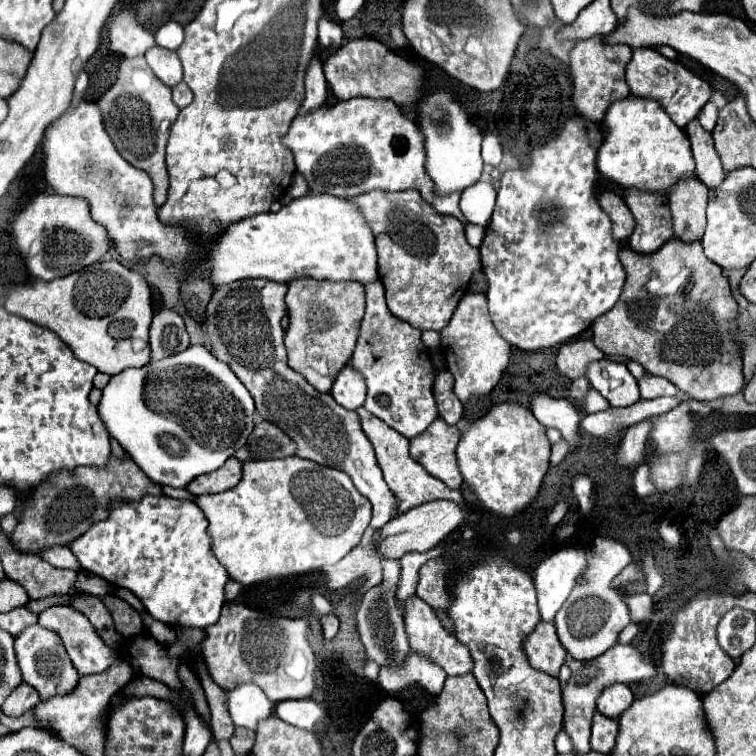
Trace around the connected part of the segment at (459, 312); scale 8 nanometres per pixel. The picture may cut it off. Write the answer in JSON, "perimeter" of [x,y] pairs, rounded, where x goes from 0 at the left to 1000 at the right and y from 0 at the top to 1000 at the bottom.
{"perimeter":[[[618,388],[602,414],[597,427],[583,438],[583,467],[591,488],[602,499],[602,522],[610,533],[628,522],[644,522],[663,501],[673,483],[676,456],[657,440],[652,425],[647,422],[644,396],[636,388]]]}

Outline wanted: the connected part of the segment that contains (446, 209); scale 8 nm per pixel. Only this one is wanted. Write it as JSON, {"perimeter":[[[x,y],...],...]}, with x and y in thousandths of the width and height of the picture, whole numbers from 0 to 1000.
{"perimeter":[[[597,255],[591,261],[581,261],[581,279],[589,284],[599,284],[612,292],[612,282],[607,276],[607,255]]]}

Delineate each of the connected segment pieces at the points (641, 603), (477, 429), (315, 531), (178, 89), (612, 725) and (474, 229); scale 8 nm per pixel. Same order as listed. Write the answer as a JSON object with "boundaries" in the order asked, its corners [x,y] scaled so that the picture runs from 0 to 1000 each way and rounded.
{"boundaries":[[[[843,784],[843,787],[829,787],[829,803],[832,804],[835,819],[839,824],[858,821],[864,810],[864,795],[861,787],[856,784]]],[[[660,533],[652,538],[649,554],[631,554],[612,570],[603,594],[607,620],[639,671],[676,684],[705,663],[726,620],[729,586],[721,570],[702,544],[687,533]]],[[[393,602],[377,607],[321,610],[321,631],[308,647],[287,655],[266,655],[258,663],[276,689],[274,705],[279,710],[282,734],[300,753],[303,763],[319,774],[356,769],[361,763],[398,761],[440,747],[478,716],[480,702],[491,689],[491,665],[485,665],[470,647],[459,626]]],[[[237,110],[237,112],[229,115],[229,136],[231,136],[237,144],[247,142],[253,134],[255,134],[255,123],[253,123],[253,118],[250,118],[245,110]]],[[[787,943],[784,964],[782,964],[782,991],[790,996],[806,996],[813,988],[813,978],[819,970],[819,956]]],[[[618,295],[615,298],[615,313],[618,313],[618,321],[623,327],[634,327],[639,313],[642,313],[642,300],[636,298],[628,298],[628,295]]]]}

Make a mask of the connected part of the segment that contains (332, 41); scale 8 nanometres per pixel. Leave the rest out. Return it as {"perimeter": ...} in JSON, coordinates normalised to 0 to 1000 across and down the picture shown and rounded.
{"perimeter":[[[427,20],[422,25],[422,57],[425,62],[448,62],[454,52],[454,41],[446,28],[440,28],[435,20]]]}

